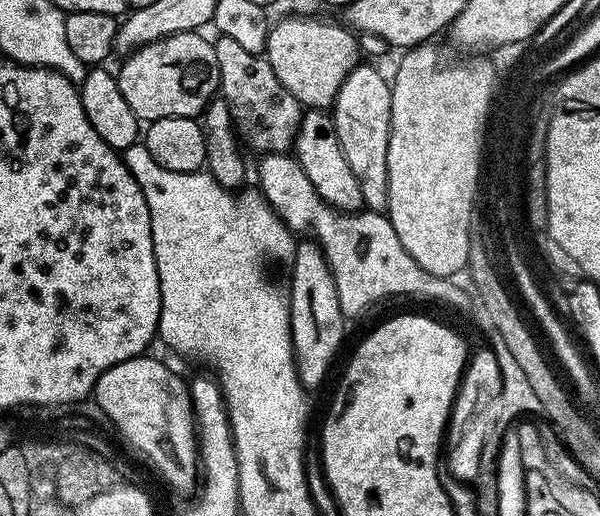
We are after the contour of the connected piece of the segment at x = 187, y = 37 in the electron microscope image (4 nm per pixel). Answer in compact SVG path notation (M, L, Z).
M182 32L174 36L166 36L157 42L138 48L133 54L127 55L118 69L116 79L122 88L122 96L126 96L126 104L134 108L136 117L141 123L149 124L162 117L190 117L199 119L200 113L208 106L208 101L217 97L220 88L218 72L218 56L216 47L211 41L204 39L200 32Z

